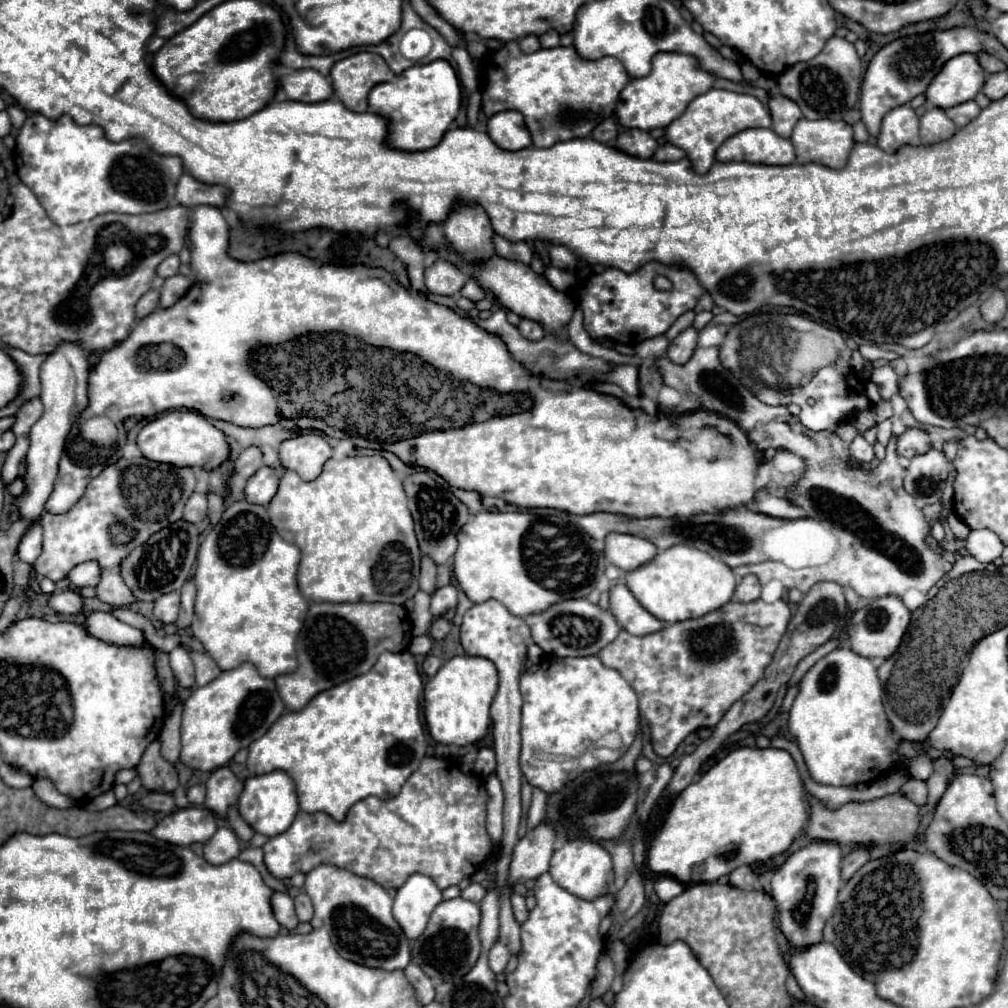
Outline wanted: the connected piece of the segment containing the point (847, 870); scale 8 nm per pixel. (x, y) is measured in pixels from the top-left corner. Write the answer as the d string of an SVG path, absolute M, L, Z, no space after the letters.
M860 844L858 848L854 848L854 850L844 858L844 862L842 862L842 878L844 878L844 880L852 878L852 874L854 874L860 866L864 866L864 862L868 862L868 858L870 858L870 846Z

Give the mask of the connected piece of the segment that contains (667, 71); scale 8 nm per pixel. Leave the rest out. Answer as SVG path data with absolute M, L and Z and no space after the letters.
M658 52L652 58L650 74L644 78L632 78L620 92L620 98L616 102L616 118L624 128L664 128L668 126L668 122L672 122L672 118L684 114L696 94L710 90L714 80L716 76L712 72L706 72L696 56L680 52Z

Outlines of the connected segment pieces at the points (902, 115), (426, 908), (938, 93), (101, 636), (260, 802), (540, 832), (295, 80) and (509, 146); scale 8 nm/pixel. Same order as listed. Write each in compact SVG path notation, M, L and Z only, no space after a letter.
M904 104L894 110L890 110L882 120L882 130L878 136L878 146L894 154L902 146L920 146L920 134L918 134L918 116L916 112Z
M412 874L404 886L398 888L394 898L394 918L404 934L414 940L424 932L432 910L442 902L442 890L430 876Z
M958 54L950 58L934 80L928 84L924 96L930 106L952 108L962 102L974 100L984 84L984 70L974 54Z
M92 612L86 616L84 624L86 632L102 642L116 644L116 646L136 646L144 644L144 634L138 628L132 628L118 618L106 614L106 612Z
M274 770L270 774L248 778L244 782L244 790L238 800L238 810L240 810L240 816L252 826L254 832L260 832L268 838L282 834L284 830L288 830L288 826L292 824L292 820L298 812L296 788L294 788L292 778L288 774L284 774L282 770Z
M540 824L538 828L526 832L512 850L510 870L506 884L514 886L516 882L526 882L530 878L538 878L540 874L548 872L550 858L552 858L552 844L554 844L554 828L548 824Z
M294 70L278 78L278 84L286 92L288 100L324 102L334 96L334 90L328 78L316 70Z
M514 110L494 114L486 124L486 132L502 150L522 150L532 144L522 114Z

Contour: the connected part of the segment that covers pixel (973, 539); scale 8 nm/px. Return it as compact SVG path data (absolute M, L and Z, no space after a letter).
M972 530L966 538L966 550L978 562L994 562L1002 554L1004 544L992 530Z

